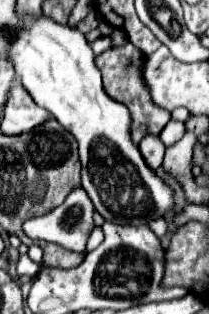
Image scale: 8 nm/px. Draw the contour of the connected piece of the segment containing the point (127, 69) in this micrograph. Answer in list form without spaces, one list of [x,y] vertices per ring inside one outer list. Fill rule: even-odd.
[[[127,42],[125,46],[105,50],[101,56],[95,58],[95,64],[99,66],[99,70],[103,74],[105,92],[111,98],[115,98],[117,102],[123,102],[131,112],[131,118],[133,118],[133,142],[139,144],[145,134],[159,134],[163,130],[163,126],[169,122],[171,112],[157,106],[155,102],[151,102],[151,92],[149,92],[149,86],[147,86],[147,82],[143,78],[145,54],[141,54],[141,50],[137,50],[137,46]]]

